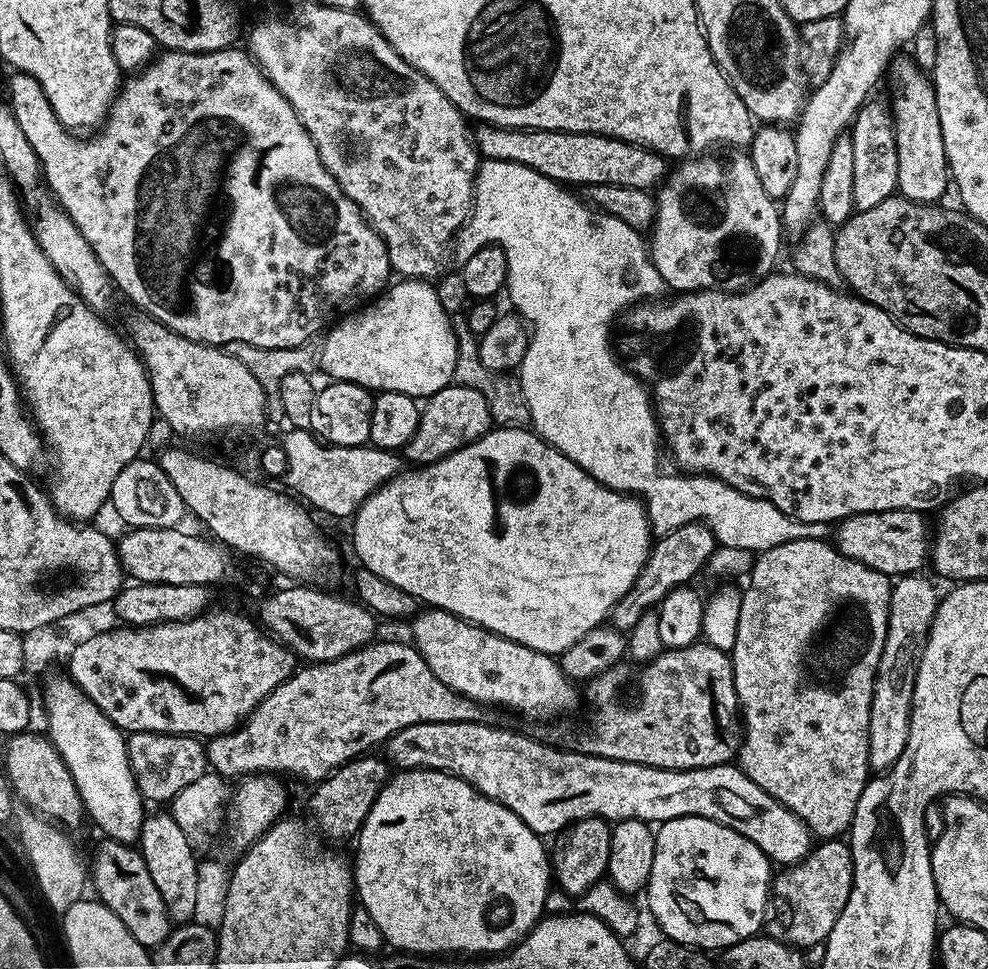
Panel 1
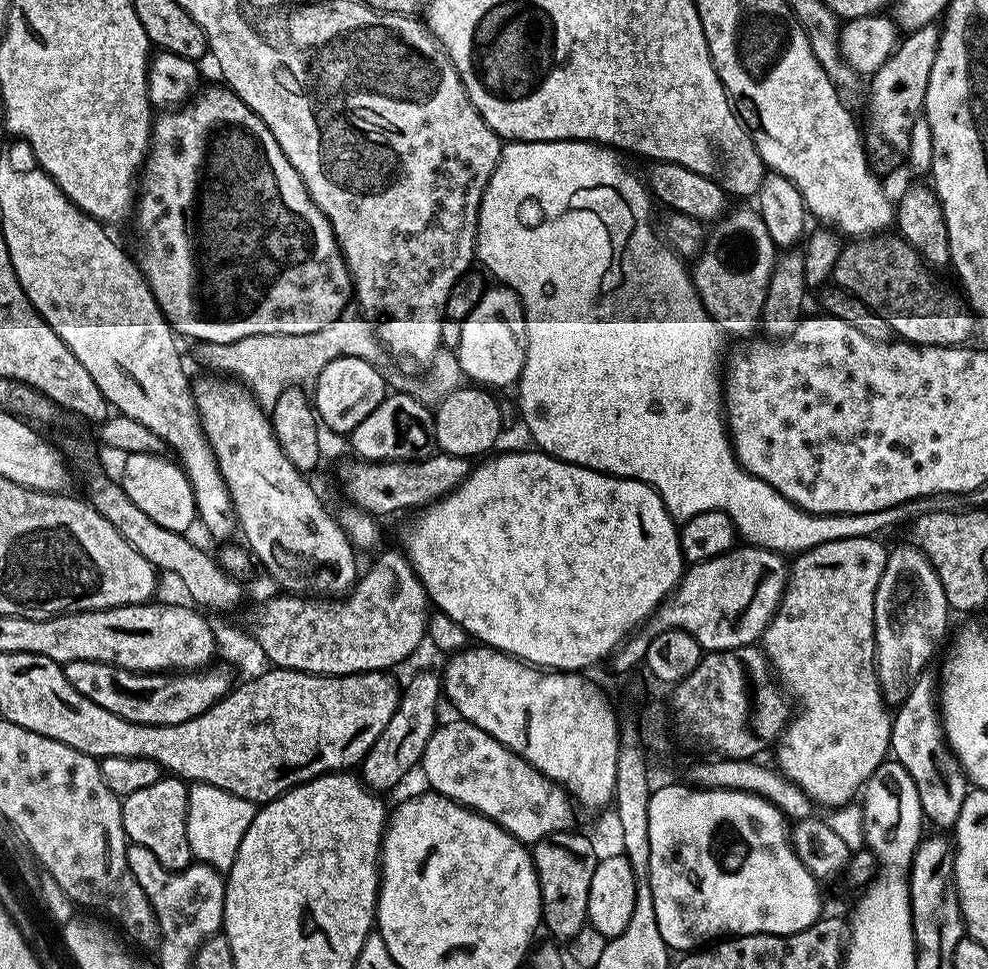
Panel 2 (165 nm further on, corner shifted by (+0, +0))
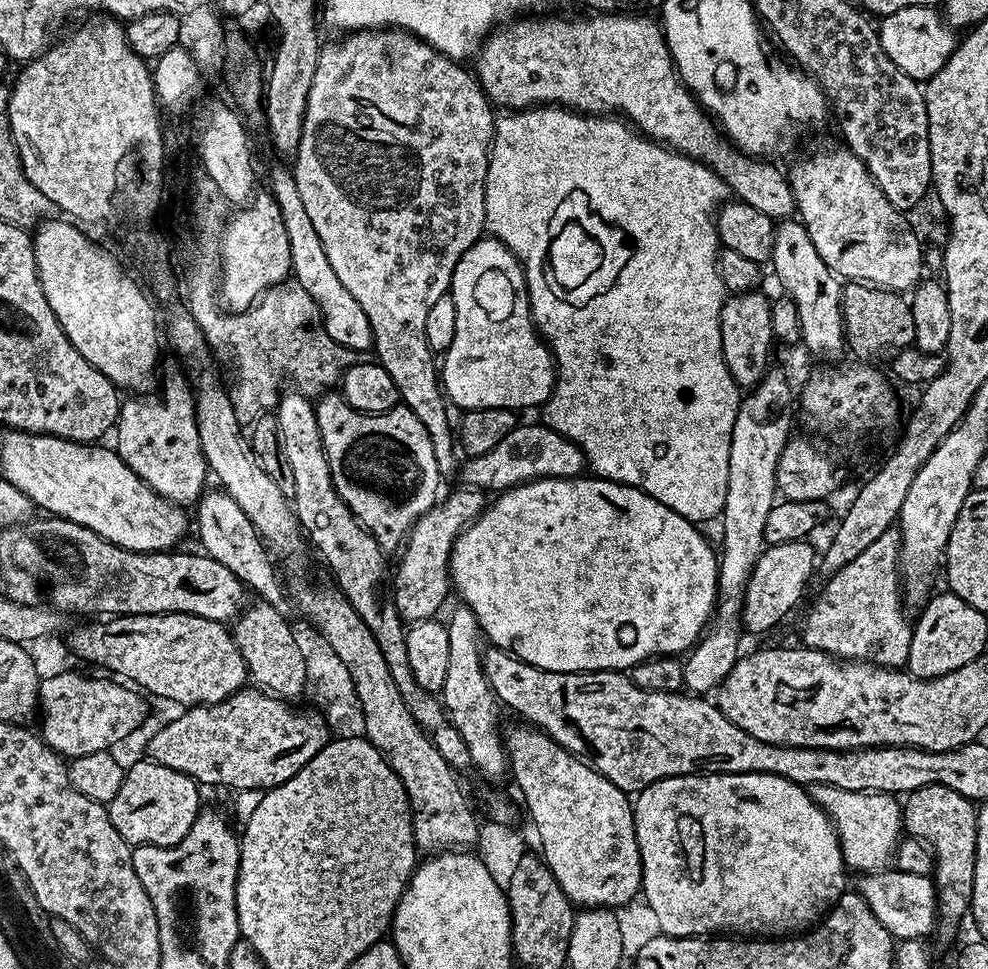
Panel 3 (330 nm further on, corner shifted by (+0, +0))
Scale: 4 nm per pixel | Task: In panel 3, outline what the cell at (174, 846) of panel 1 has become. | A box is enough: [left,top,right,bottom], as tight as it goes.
[108,758,202,848]

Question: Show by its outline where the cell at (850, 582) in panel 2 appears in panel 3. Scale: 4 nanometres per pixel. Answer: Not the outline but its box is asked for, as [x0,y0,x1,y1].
[803,528,913,669]

